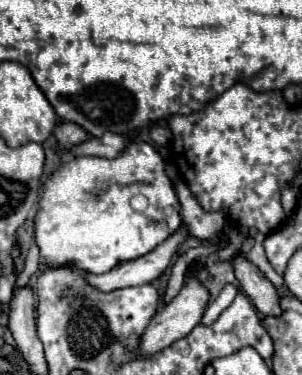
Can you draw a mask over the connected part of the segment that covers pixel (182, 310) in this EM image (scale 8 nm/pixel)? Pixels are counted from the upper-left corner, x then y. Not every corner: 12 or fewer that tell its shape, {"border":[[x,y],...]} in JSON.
{"border":[[195,275],[153,317],[141,355],[169,347],[201,323],[211,293]]}

